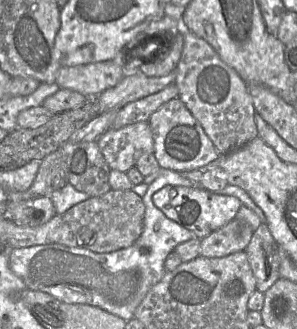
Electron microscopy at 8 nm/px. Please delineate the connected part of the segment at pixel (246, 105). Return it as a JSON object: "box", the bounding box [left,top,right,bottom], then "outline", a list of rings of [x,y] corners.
{"box":[174,30,258,155],"outline":[[[184,30],[184,45],[181,58],[175,69],[174,84],[179,90],[178,98],[199,121],[220,155],[229,154],[258,137],[258,129],[254,119],[256,110],[248,91],[248,84],[220,58],[207,41],[191,31]]]}

